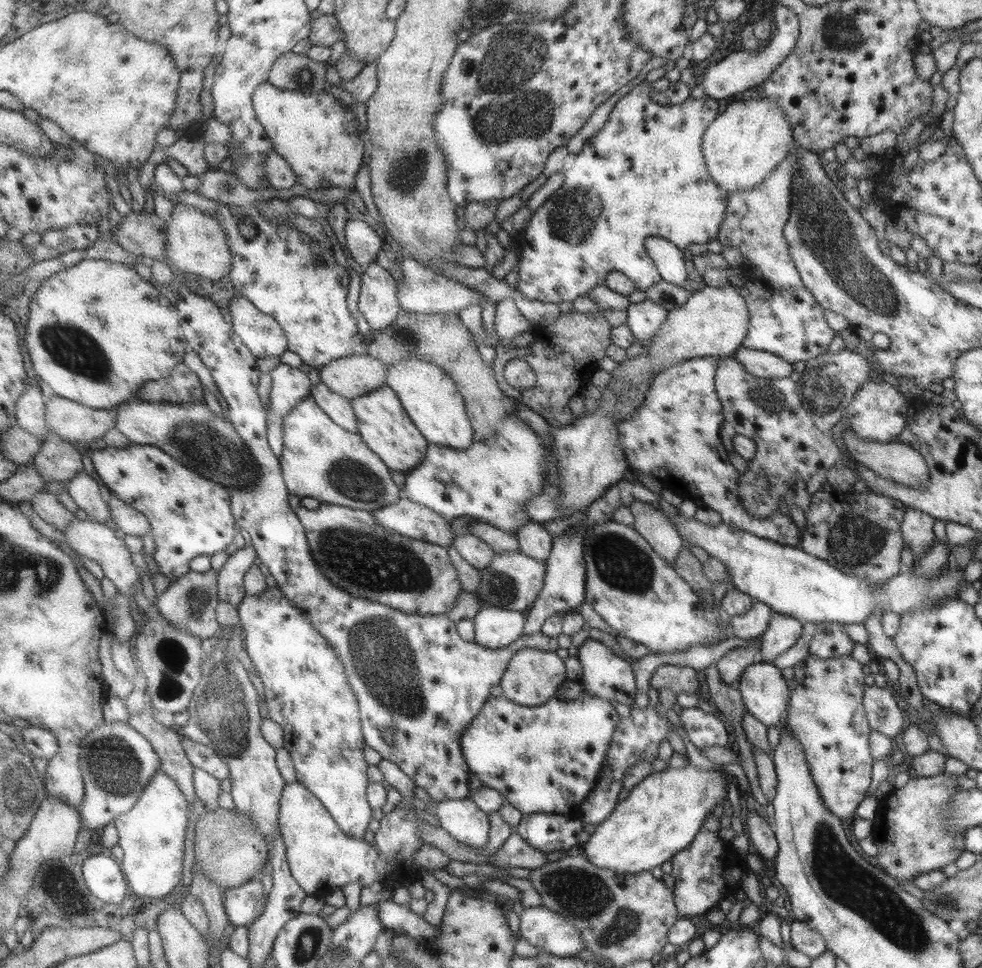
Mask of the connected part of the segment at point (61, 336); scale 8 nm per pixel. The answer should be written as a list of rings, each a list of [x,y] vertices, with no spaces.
[[[85,259],[83,262],[66,268],[55,274],[51,278],[44,280],[38,287],[36,293],[31,297],[29,305],[29,319],[26,323],[26,337],[24,350],[27,356],[32,359],[32,364],[36,370],[39,379],[50,393],[70,398],[75,402],[80,402],[85,406],[91,406],[97,410],[116,410],[125,402],[135,399],[136,393],[141,385],[147,380],[157,381],[163,377],[169,377],[173,372],[173,368],[183,361],[183,354],[187,348],[187,340],[184,338],[182,320],[176,313],[174,303],[156,290],[151,283],[143,280],[139,274],[129,264],[121,264],[120,262],[111,262],[109,260]]]

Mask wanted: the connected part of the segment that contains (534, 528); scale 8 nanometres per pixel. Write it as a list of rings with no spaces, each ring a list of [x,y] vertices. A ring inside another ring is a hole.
[[[527,521],[518,526],[515,533],[519,552],[540,561],[545,561],[549,556],[552,537],[540,523]]]

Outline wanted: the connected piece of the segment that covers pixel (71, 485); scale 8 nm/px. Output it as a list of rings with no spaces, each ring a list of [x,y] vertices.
[[[85,471],[65,483],[68,494],[80,509],[80,514],[97,522],[113,520],[110,504],[101,496],[101,486],[95,478],[91,478]]]

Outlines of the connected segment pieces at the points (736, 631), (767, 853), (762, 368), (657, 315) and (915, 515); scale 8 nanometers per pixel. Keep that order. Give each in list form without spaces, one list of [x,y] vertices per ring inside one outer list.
[[[752,601],[751,608],[740,616],[733,617],[729,636],[745,640],[761,635],[769,624],[772,610],[762,602]]]
[[[750,809],[745,820],[745,831],[749,833],[748,840],[756,850],[756,856],[771,860],[777,854],[777,842],[774,836],[773,825],[767,819],[761,818]]]
[[[740,347],[731,358],[739,362],[743,371],[756,378],[784,381],[793,372],[793,364],[777,355]]]
[[[645,298],[641,302],[630,303],[625,312],[629,331],[643,350],[647,350],[653,334],[657,334],[658,326],[665,320],[667,310]]]
[[[906,507],[900,524],[903,546],[906,544],[915,557],[922,555],[935,541],[932,524],[935,519],[920,510]]]

